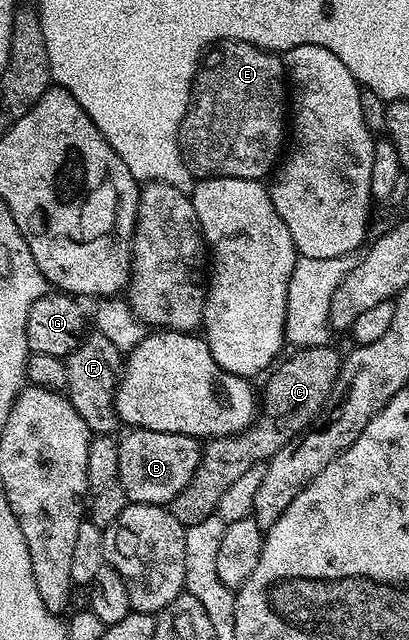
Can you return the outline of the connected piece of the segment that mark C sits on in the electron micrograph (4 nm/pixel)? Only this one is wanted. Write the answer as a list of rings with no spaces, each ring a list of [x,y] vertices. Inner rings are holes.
[[[323,344],[313,348],[297,348],[291,354],[293,356],[285,355],[275,365],[271,373],[273,376],[265,382],[264,392],[262,388],[262,407],[252,425],[236,436],[217,436],[203,445],[200,465],[198,470],[194,470],[194,478],[182,490],[182,494],[172,499],[170,505],[174,518],[178,518],[178,522],[185,528],[217,515],[222,494],[246,470],[271,460],[274,454],[278,454],[278,450],[282,450],[282,446],[286,446],[286,442],[293,440],[320,415],[340,373],[341,353]]]

